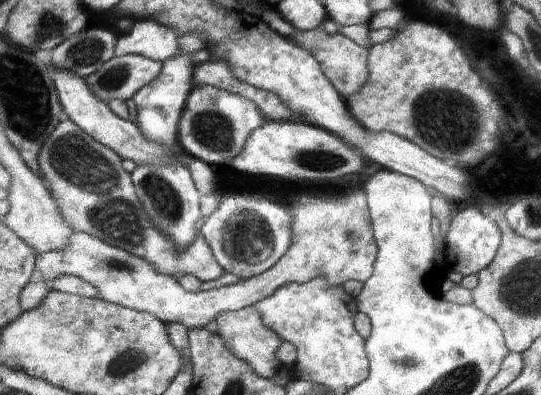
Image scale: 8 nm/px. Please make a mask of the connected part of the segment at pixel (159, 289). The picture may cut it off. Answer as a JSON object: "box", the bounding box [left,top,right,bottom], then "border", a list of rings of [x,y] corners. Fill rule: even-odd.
{"box":[35,188,377,328],"border":[[[362,188],[348,190],[346,194],[334,198],[300,194],[294,196],[294,200],[286,204],[285,209],[292,218],[292,244],[285,255],[266,272],[219,288],[186,292],[176,278],[158,272],[148,260],[82,232],[70,236],[66,250],[38,254],[35,267],[47,284],[64,274],[72,274],[90,282],[102,300],[148,312],[163,323],[180,322],[186,328],[202,328],[222,312],[236,311],[256,304],[290,282],[304,284],[318,276],[324,276],[330,286],[342,286],[346,280],[364,283],[372,276],[377,243],[372,232],[366,194]]]}

